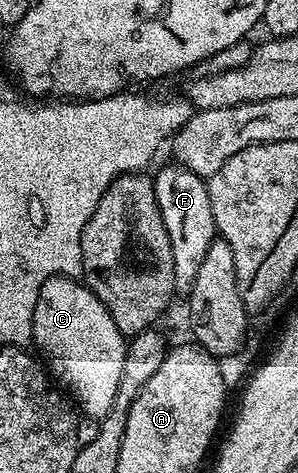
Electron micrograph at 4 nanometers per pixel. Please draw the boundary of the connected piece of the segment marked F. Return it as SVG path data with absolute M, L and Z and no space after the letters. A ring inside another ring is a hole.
M169 163L158 174L153 174L156 203L160 207L160 219L164 221L164 231L168 233L168 243L172 247L172 275L174 292L189 294L196 279L201 260L208 247L216 240L216 230L212 219L212 203L208 199L208 187L203 178L197 177L183 165Z

